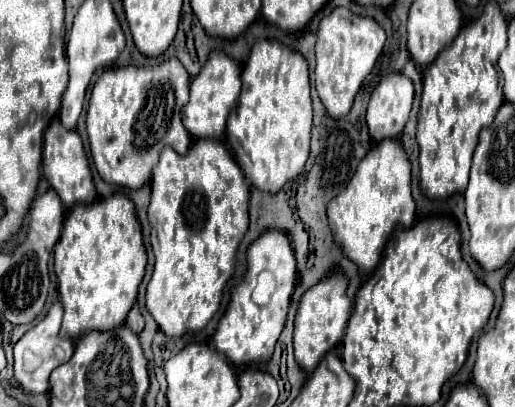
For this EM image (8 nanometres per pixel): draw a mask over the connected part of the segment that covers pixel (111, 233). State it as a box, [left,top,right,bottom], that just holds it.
[54,195,146,339]

